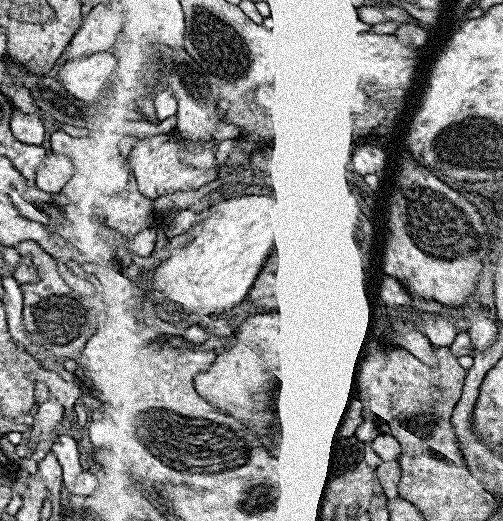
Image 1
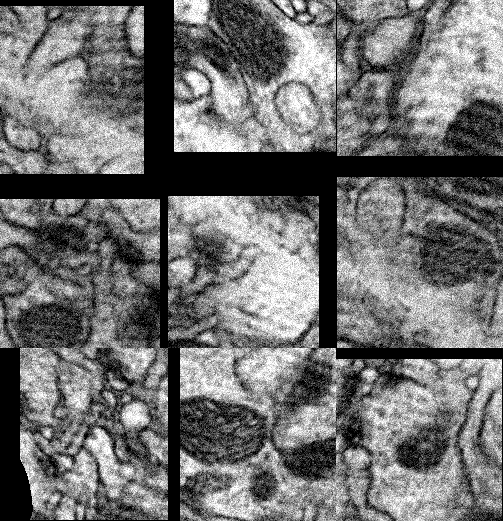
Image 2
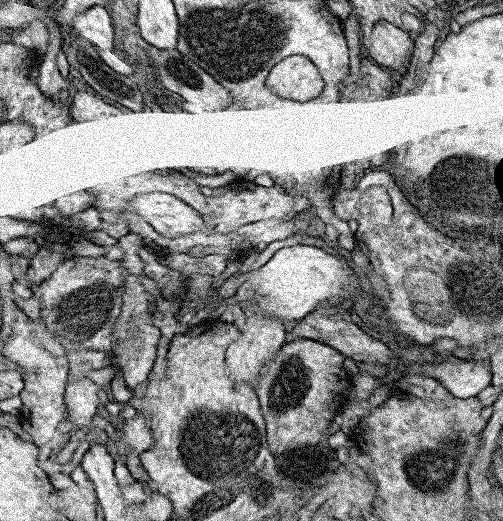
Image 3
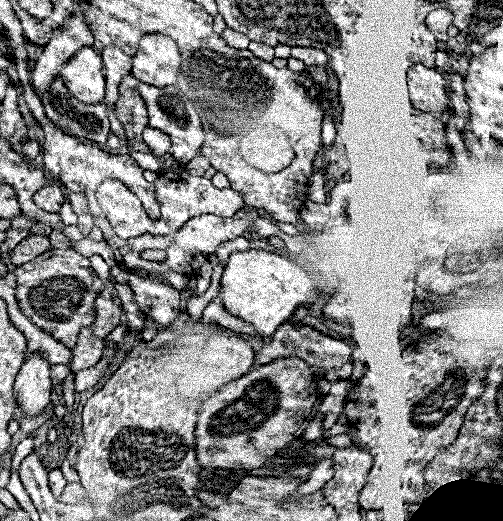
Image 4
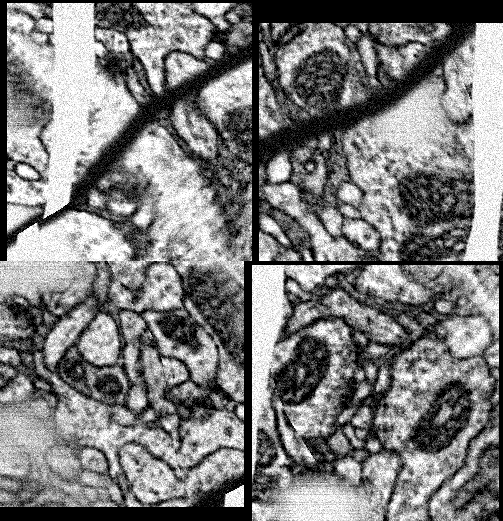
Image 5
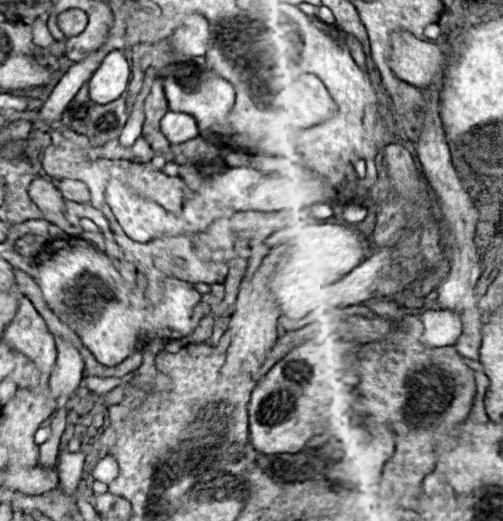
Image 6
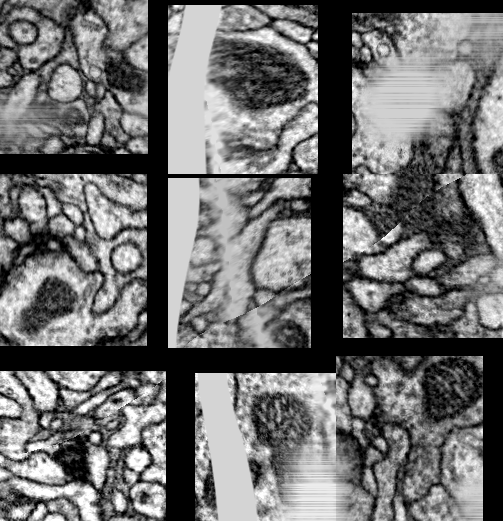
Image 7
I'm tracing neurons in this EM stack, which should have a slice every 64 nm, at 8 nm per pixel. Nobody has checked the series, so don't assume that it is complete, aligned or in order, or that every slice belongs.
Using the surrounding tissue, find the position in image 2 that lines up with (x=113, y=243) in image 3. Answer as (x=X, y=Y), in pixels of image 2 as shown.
(x=93, y=250)

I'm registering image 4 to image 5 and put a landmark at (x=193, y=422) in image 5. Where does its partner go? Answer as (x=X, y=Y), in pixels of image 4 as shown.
(x=172, y=188)

